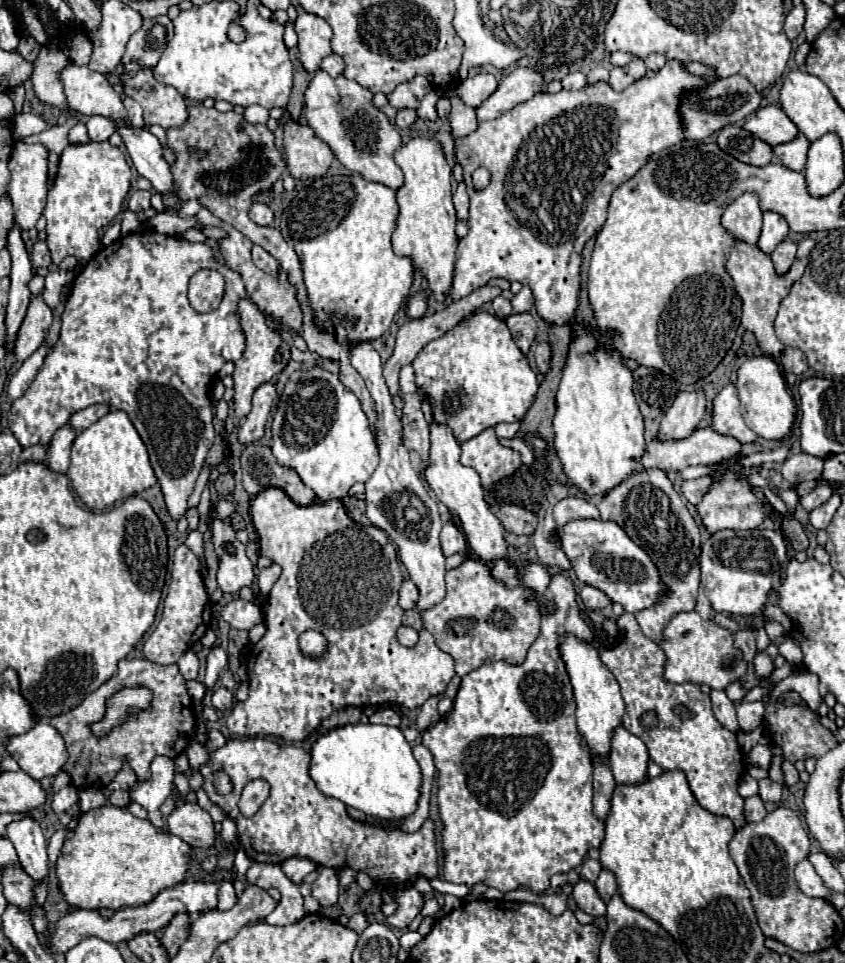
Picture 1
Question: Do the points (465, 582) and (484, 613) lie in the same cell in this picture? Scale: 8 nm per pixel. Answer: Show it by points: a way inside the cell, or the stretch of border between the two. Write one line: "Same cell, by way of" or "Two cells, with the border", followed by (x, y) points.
Same cell, by way of (480, 598)

